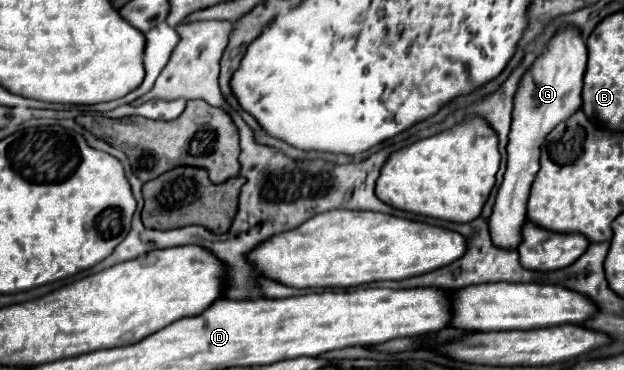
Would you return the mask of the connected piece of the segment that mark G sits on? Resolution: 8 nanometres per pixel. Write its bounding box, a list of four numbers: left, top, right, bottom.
[488,28,586,248]

